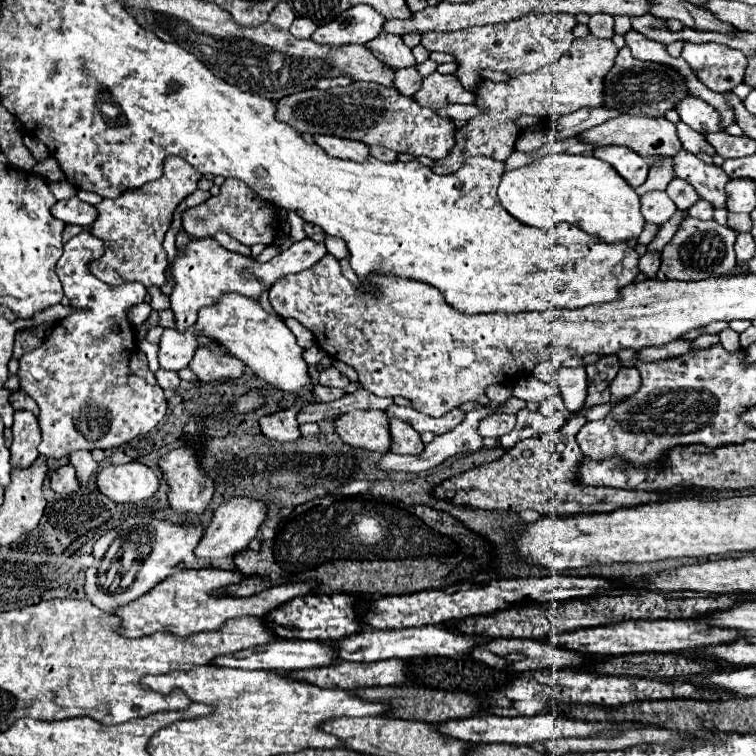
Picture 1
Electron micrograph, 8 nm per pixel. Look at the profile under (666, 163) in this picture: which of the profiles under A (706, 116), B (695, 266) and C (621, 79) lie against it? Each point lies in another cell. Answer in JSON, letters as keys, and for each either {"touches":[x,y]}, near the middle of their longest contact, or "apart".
{"A":"apart","B":"apart","C":"apart"}

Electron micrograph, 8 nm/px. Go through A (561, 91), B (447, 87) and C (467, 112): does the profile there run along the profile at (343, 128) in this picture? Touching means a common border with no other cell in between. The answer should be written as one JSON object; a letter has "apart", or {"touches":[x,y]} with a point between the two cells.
{"A":{"touches":[452,147]},"B":{"touches":[422,105]},"C":{"touches":[443,116]}}

